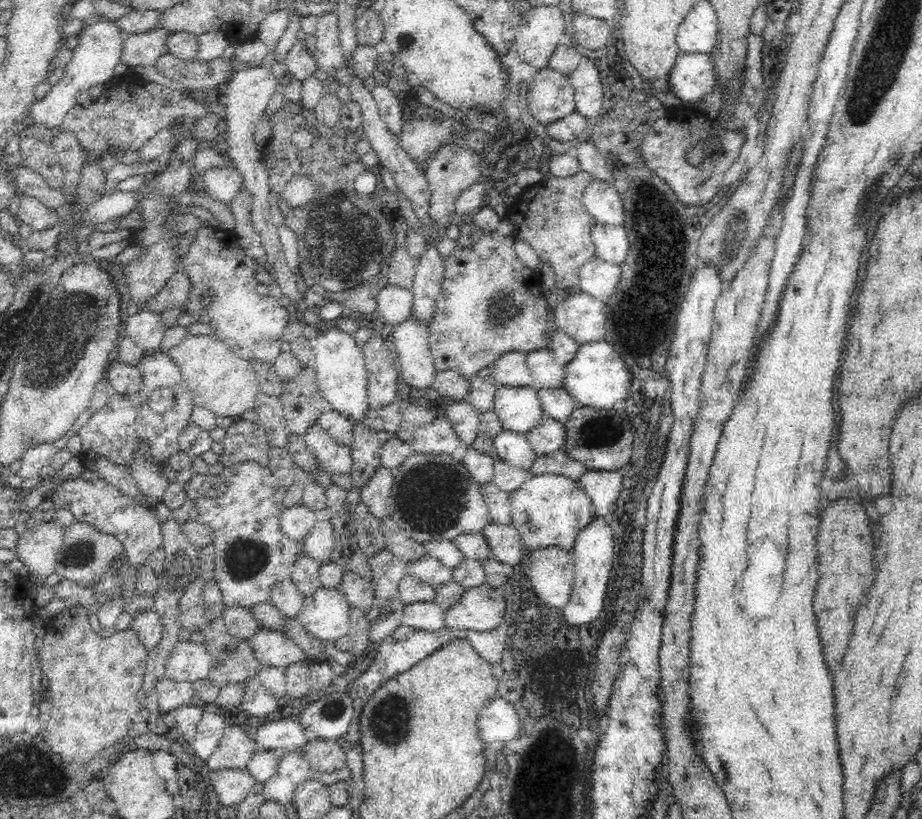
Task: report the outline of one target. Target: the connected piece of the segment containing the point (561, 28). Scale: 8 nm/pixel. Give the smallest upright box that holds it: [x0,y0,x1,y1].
[515,6,566,70]

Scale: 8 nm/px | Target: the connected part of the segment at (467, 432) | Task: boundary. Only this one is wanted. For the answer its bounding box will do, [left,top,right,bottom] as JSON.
[443,400,480,447]

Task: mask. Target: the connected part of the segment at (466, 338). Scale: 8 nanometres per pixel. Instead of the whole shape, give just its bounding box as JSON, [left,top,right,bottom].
[429,217,552,379]

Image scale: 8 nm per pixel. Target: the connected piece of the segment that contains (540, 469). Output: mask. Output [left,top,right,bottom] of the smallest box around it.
[529,449,588,479]

